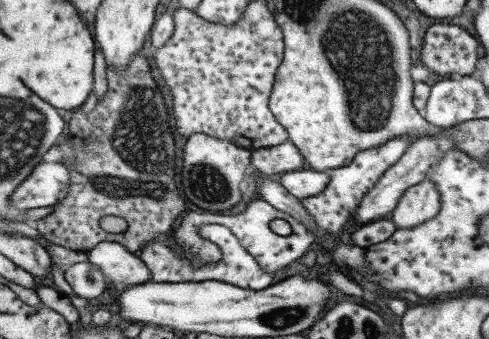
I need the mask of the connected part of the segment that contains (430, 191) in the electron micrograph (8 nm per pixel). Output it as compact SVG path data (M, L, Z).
M426 178L403 192L388 218L396 228L413 228L434 218L440 206L435 185Z

